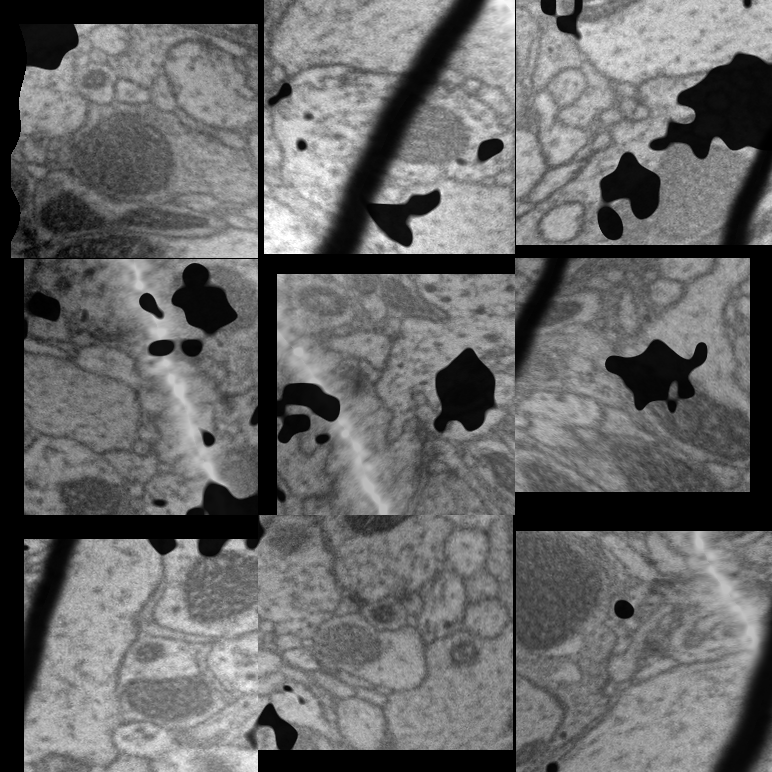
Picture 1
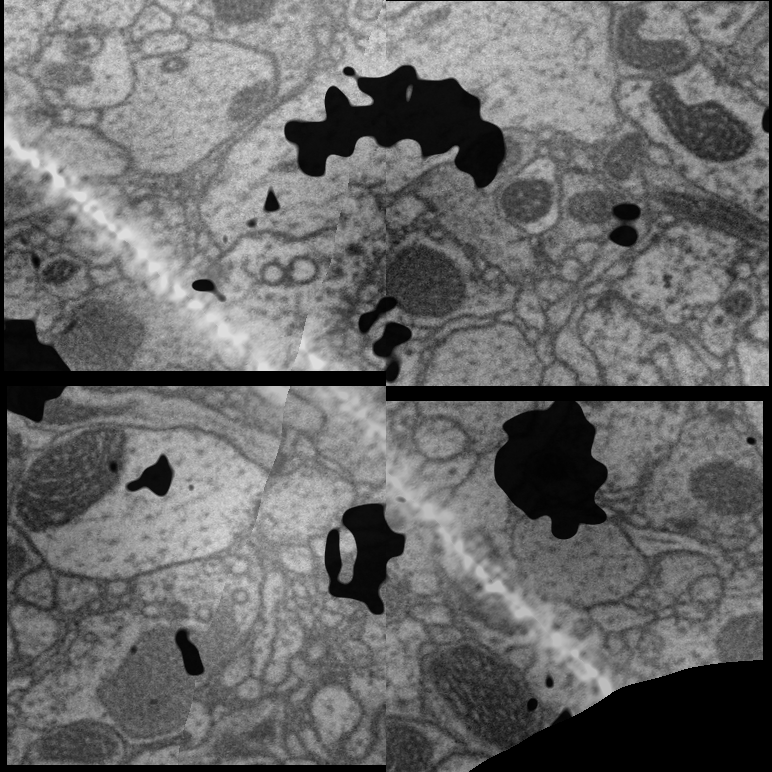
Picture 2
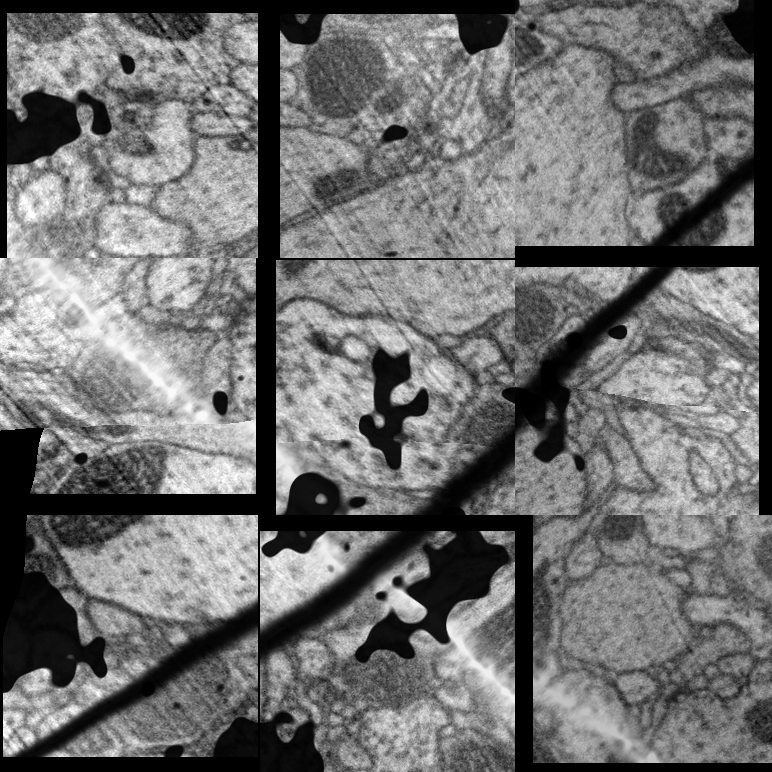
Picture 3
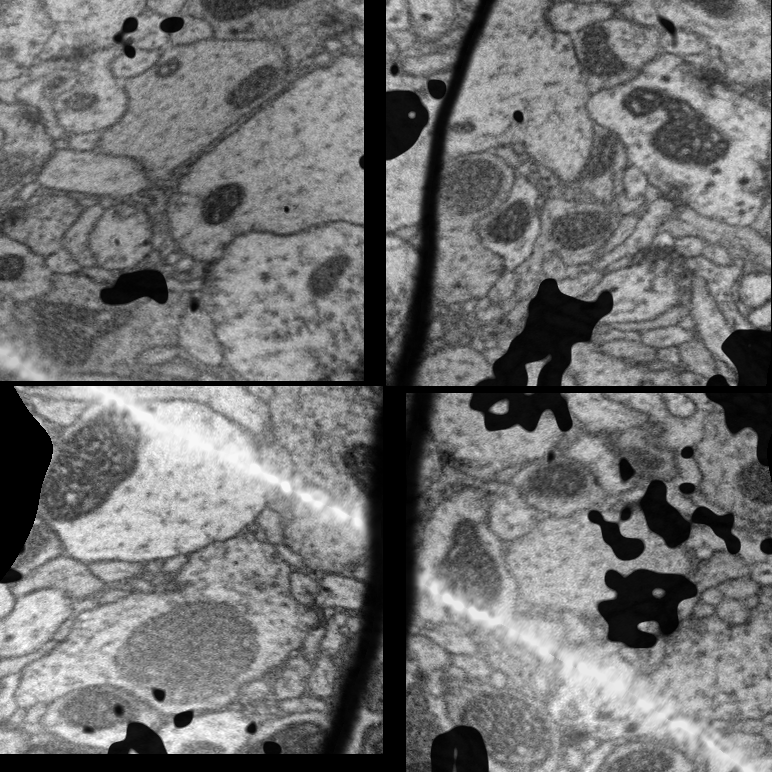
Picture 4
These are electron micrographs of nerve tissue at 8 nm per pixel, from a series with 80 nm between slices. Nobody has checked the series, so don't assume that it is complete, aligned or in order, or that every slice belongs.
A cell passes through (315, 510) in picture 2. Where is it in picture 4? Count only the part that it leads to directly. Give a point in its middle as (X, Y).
(332, 531)

